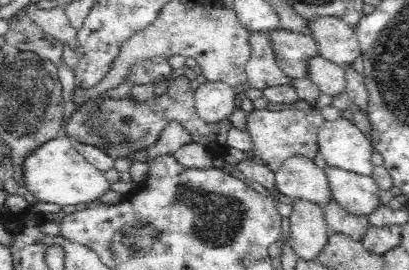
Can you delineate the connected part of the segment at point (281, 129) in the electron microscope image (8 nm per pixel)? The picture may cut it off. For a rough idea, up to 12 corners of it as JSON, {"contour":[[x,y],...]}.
{"contour":[[254,109],[255,155],[277,172],[319,152],[322,109]]}

